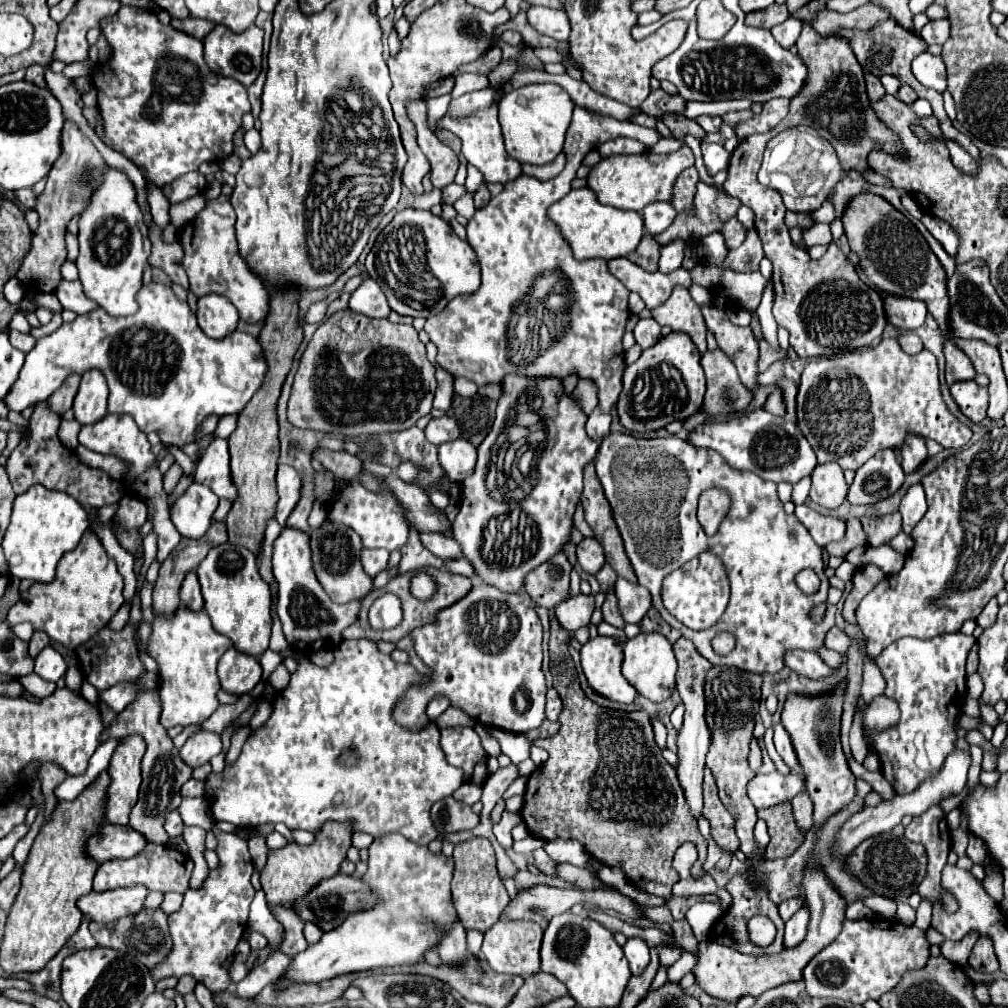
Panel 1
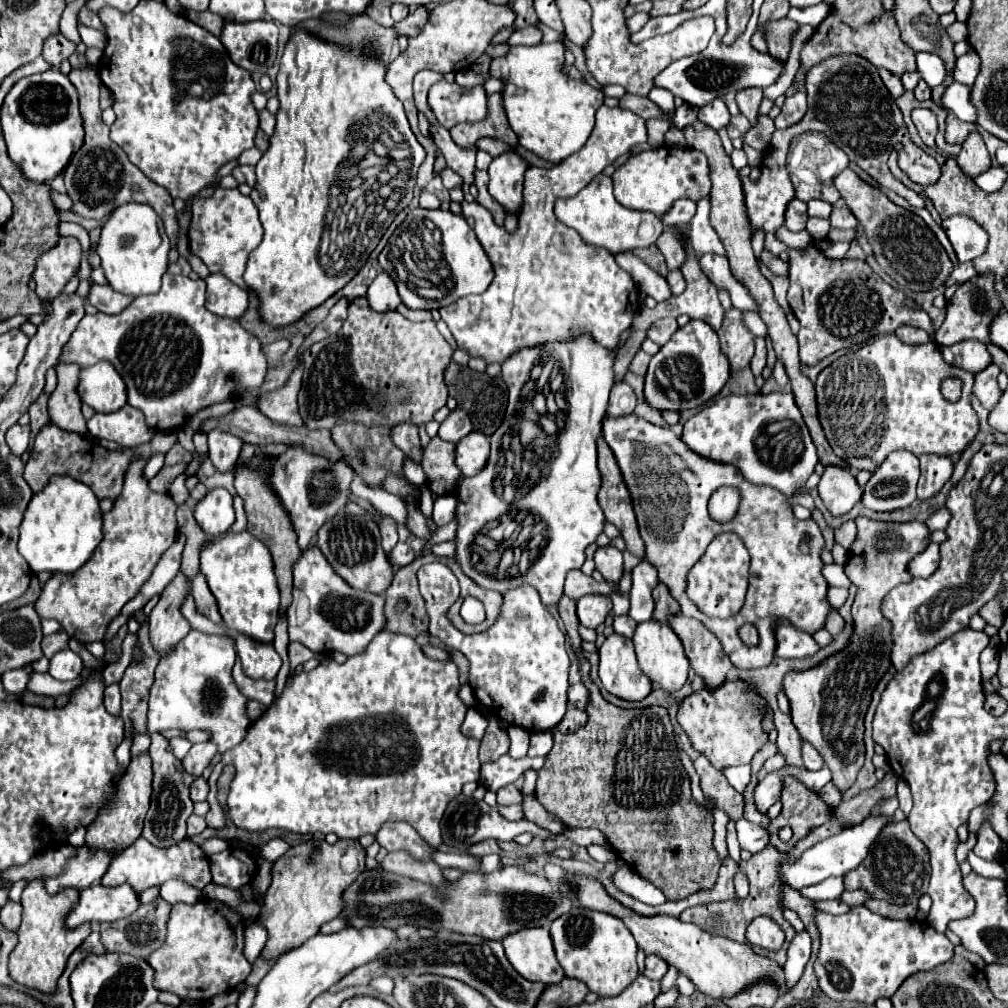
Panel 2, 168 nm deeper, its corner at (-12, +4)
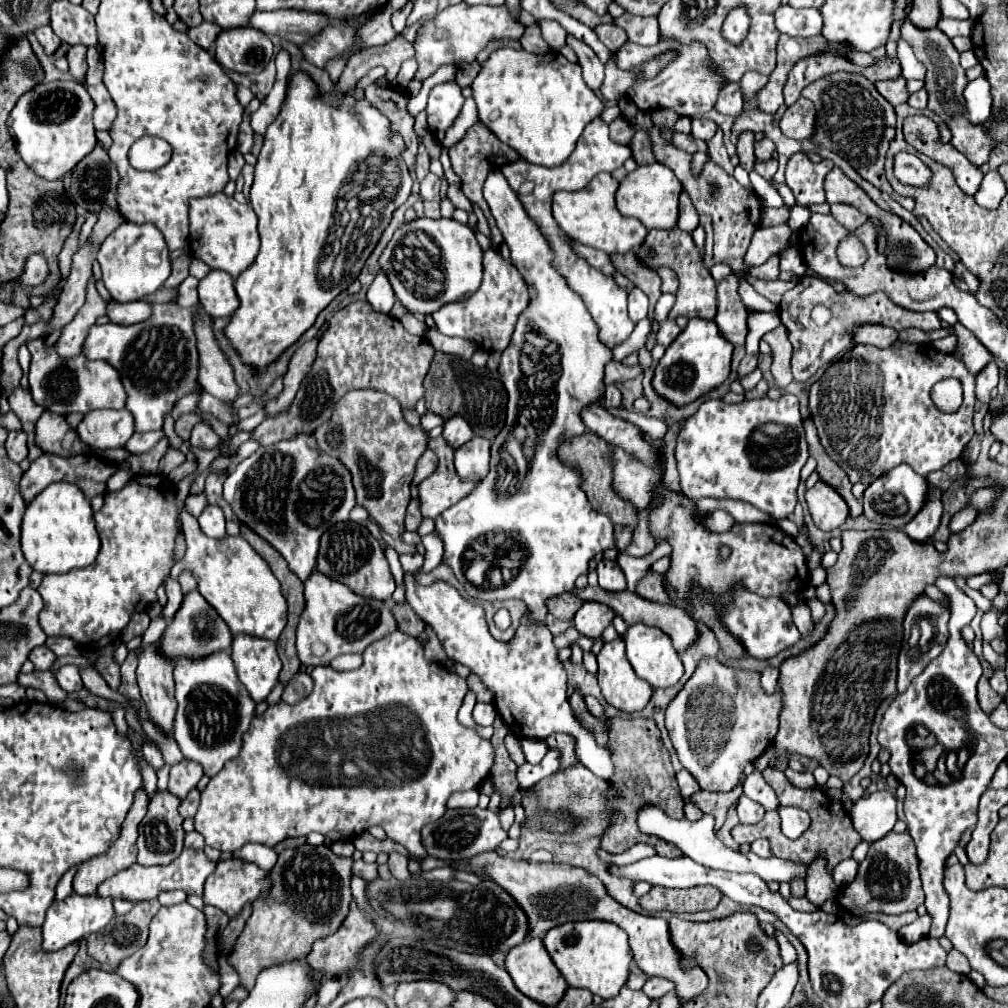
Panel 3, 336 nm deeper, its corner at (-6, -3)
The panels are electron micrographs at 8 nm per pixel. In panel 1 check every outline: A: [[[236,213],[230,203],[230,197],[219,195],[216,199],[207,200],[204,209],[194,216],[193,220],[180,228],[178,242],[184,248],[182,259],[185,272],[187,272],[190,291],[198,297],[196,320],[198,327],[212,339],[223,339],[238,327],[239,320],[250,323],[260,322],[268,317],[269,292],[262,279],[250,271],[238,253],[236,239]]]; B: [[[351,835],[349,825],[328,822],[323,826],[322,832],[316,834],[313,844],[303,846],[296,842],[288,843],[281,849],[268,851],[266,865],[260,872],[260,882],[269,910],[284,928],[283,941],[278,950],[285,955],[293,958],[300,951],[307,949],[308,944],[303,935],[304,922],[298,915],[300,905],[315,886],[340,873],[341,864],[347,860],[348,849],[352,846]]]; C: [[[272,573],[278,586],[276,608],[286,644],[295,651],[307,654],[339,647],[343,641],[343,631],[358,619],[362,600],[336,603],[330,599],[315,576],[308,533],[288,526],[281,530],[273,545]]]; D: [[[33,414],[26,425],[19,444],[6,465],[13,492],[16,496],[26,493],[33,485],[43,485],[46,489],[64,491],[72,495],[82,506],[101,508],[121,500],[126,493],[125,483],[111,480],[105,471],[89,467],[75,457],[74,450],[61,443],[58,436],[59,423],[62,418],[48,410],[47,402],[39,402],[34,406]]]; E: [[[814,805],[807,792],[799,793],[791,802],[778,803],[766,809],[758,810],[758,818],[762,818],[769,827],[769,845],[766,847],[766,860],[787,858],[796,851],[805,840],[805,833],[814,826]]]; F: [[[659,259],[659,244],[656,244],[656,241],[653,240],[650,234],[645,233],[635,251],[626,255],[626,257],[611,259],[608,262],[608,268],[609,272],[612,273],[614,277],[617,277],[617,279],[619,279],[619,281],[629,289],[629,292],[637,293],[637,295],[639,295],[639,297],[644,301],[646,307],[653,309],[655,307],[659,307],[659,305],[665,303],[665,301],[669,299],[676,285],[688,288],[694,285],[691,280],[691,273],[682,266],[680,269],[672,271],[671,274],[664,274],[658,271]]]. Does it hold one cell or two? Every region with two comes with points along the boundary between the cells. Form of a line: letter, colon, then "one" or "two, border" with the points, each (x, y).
A: two, border (198, 298), (210, 292), (222, 294), (237, 309), (240, 319)
B: two, border (273, 912), (281, 905), (291, 908), (297, 914)
C: one
D: one
E: two, border (791, 802), (794, 821), (804, 833)
F: two, border (626, 258), (648, 272), (657, 270)

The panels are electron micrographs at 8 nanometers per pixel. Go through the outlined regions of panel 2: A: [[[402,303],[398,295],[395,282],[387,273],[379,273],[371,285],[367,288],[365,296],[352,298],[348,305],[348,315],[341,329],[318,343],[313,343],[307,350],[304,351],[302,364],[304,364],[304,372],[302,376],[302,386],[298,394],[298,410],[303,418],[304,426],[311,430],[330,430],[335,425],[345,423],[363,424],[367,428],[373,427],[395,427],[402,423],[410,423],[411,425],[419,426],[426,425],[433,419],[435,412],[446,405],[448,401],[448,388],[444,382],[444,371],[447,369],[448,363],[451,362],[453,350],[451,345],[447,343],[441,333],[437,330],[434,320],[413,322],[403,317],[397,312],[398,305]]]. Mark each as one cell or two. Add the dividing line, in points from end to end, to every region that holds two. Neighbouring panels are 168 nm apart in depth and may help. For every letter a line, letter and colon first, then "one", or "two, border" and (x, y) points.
A: two, border (365, 296), (367, 303), (378, 312), (395, 310)

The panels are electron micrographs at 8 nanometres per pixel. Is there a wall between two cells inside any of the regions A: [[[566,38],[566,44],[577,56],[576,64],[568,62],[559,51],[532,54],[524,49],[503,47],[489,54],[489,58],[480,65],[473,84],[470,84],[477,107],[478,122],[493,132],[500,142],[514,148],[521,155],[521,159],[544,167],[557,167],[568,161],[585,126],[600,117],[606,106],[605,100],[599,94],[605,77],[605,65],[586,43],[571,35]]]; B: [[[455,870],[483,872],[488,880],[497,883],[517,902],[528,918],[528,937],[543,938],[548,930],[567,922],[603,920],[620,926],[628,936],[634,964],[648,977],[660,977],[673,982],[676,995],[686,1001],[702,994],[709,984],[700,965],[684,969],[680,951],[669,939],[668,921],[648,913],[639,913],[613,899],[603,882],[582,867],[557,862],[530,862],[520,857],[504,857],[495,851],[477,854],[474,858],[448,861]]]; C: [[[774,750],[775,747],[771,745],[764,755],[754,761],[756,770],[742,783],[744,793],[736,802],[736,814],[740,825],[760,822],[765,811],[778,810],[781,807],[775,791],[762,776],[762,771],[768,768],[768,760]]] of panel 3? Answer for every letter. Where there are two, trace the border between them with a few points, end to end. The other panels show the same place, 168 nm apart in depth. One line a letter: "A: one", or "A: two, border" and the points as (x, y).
A: two, border (577, 64), (580, 66), (581, 77), (584, 83), (598, 94)
B: one
C: two, border (743, 793), (756, 801), (765, 810)

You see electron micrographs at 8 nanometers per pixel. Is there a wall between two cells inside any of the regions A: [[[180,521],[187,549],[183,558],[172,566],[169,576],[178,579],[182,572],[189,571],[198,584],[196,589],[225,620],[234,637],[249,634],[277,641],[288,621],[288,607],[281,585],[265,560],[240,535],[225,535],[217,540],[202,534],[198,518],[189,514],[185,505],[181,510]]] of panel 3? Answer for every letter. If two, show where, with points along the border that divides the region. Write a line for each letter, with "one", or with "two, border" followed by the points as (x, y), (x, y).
A: one

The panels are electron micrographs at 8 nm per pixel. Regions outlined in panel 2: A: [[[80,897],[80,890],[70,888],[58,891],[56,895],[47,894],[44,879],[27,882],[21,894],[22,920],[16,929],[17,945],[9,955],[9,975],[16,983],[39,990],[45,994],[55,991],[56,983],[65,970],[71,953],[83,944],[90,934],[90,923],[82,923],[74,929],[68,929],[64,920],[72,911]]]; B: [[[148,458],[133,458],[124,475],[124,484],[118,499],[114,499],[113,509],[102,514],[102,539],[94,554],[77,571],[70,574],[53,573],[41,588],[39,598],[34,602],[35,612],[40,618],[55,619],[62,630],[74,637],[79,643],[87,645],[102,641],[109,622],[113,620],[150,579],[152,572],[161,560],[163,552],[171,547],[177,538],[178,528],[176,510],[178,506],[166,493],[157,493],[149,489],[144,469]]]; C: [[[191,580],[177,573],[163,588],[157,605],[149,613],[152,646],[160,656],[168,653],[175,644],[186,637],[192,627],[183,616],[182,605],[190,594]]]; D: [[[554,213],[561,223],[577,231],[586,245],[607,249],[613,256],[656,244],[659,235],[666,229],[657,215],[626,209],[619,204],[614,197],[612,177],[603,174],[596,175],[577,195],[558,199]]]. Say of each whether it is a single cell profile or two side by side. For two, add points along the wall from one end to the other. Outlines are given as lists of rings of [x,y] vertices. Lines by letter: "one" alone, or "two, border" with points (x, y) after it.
A: one
B: one
C: one
D: one

